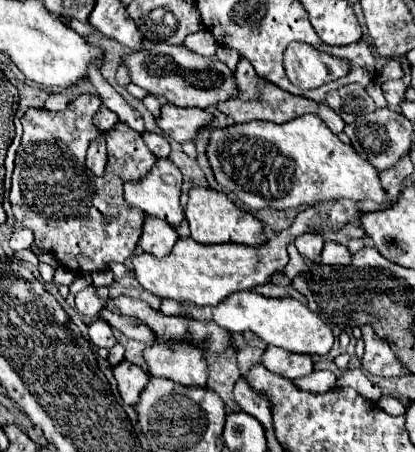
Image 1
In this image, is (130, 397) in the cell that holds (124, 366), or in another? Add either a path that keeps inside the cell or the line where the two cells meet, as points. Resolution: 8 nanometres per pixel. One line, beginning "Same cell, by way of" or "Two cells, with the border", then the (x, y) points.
Same cell, by way of (127, 376), (132, 383)

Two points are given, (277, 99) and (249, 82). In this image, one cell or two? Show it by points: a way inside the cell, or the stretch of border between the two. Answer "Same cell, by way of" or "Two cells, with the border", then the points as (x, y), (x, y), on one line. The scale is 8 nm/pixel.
Same cell, by way of (261, 91)

